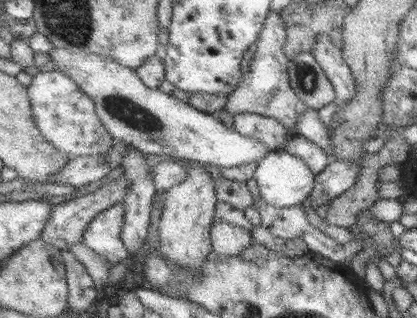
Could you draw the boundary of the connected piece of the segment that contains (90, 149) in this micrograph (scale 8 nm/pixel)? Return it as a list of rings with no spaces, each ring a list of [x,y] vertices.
[[[55,70],[39,72],[28,89],[39,130],[42,130],[46,139],[58,148],[65,158],[71,160],[83,155],[99,158],[99,155],[106,153],[115,143],[98,118],[93,99],[83,92],[75,79]]]

